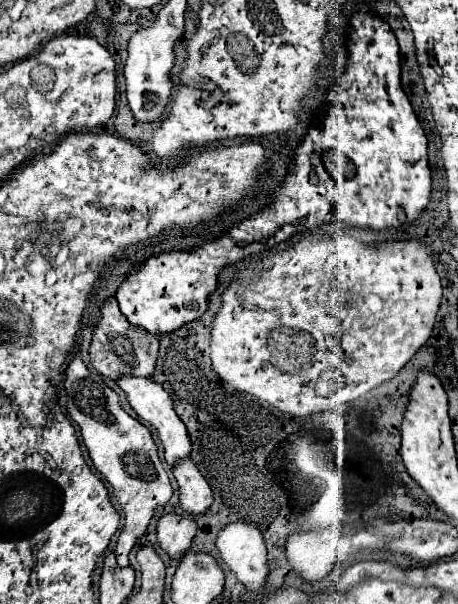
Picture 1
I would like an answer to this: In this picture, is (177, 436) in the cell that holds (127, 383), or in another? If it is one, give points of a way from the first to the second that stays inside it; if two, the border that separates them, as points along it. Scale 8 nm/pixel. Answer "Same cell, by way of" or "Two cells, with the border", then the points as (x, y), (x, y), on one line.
Same cell, by way of (154, 410)

